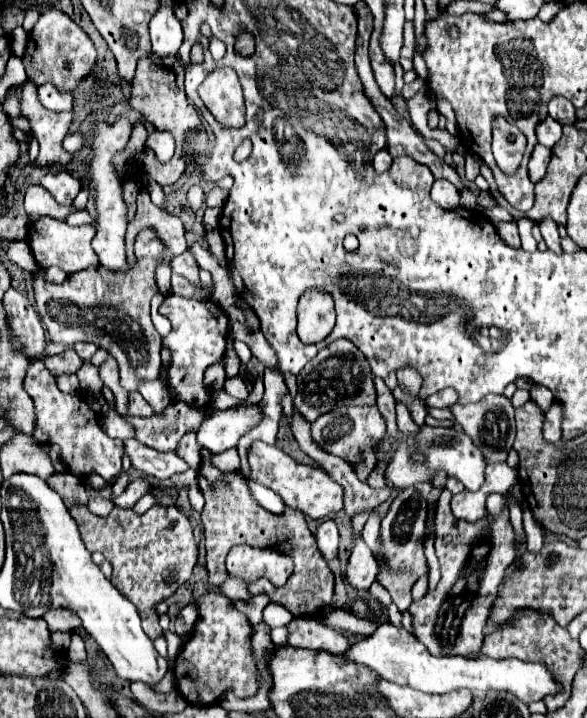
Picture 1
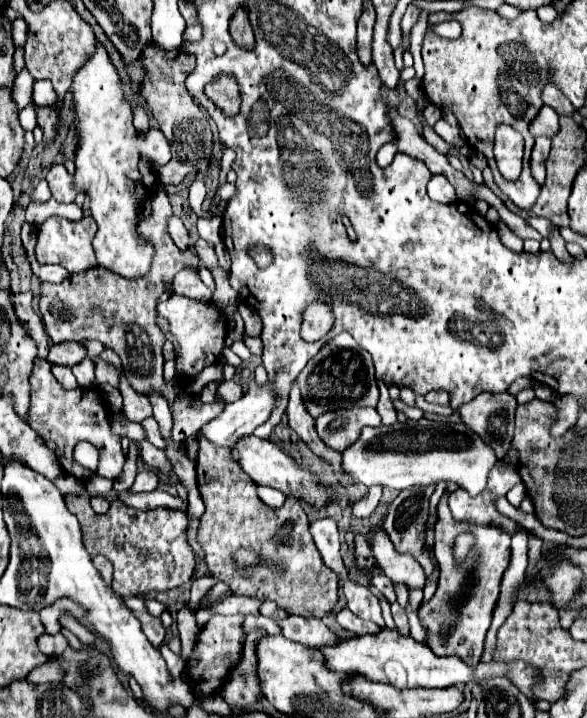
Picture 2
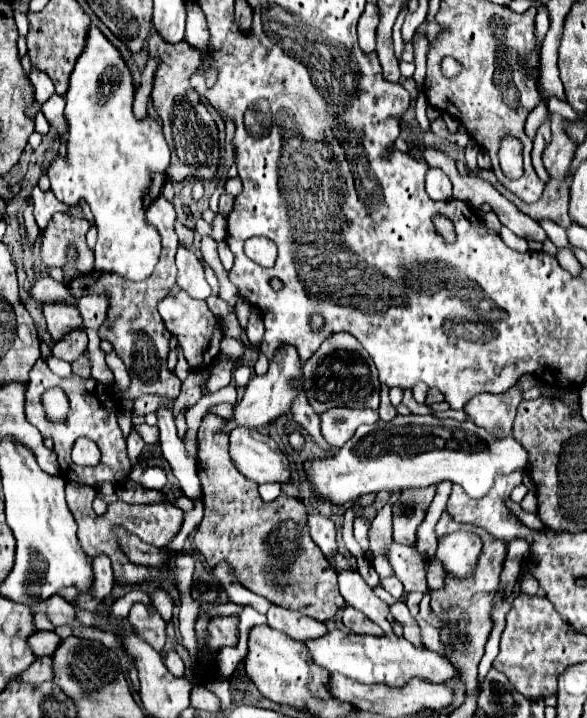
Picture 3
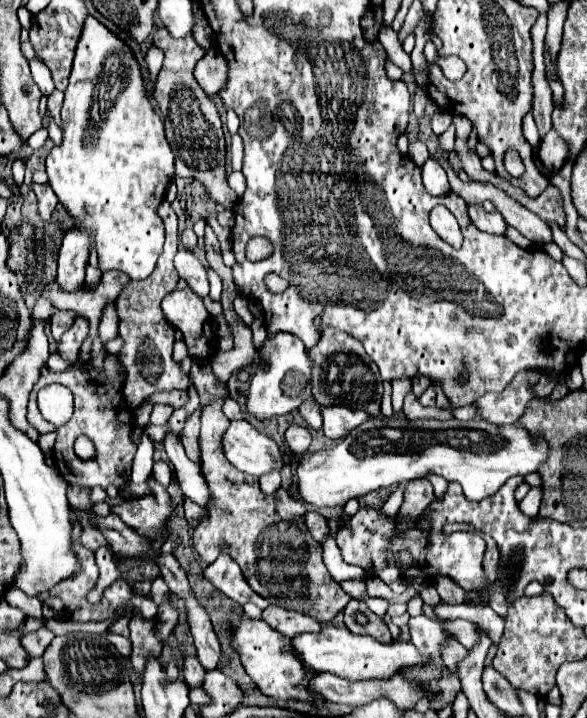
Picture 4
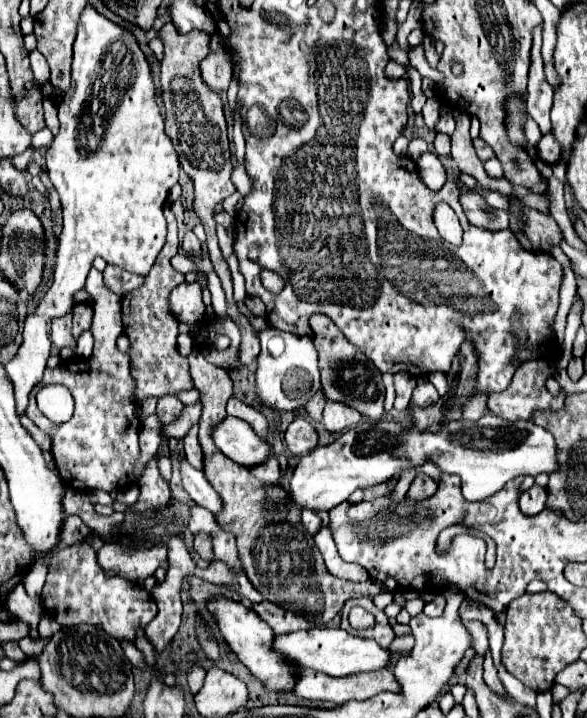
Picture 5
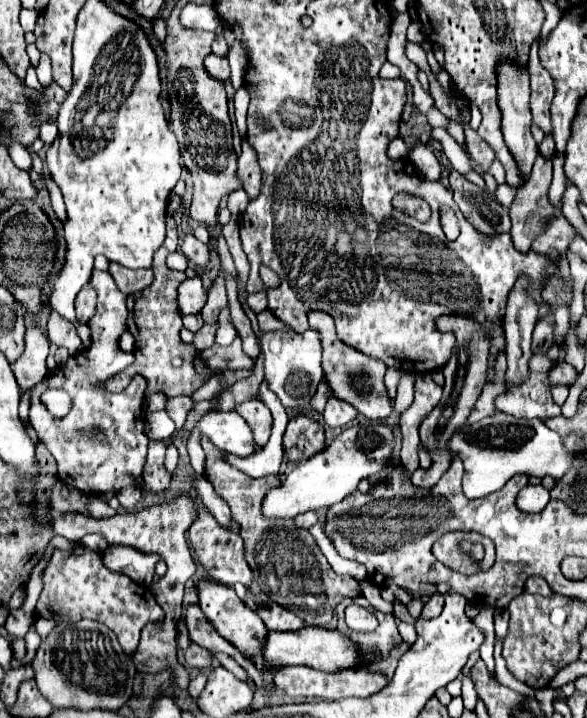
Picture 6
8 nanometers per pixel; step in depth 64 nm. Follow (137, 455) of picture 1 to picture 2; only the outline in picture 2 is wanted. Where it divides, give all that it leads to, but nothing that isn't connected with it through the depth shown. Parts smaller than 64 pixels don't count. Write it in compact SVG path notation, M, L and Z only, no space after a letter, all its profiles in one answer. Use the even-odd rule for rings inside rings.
M146 440L138 442L138 448L140 448L140 456L144 458L146 464L150 464L152 468L158 468L162 474L170 472L170 462L168 462L166 454L164 454L160 448L152 446L152 444L146 442Z

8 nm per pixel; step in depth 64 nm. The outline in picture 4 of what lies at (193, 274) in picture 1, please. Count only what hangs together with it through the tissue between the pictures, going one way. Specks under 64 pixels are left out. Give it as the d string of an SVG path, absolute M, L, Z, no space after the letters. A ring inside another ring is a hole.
M164 200L158 208L158 214L166 226L166 242L158 258L158 264L146 280L130 282L130 286L122 290L120 296L116 298L116 310L120 318L120 336L124 338L124 348L120 350L118 356L124 362L124 368L128 372L128 378L124 384L124 398L130 410L140 406L148 396L152 396L158 390L174 390L174 388L186 390L190 386L190 378L182 370L182 364L174 362L172 358L172 348L176 342L174 328L168 324L160 308L162 298L168 292L172 292L178 284L178 272L172 264L172 258L178 250L178 224L176 224L176 214L170 208L170 202ZM60 310L50 318L50 330L52 330L52 336L56 342L60 342L62 334L72 326L74 318L76 318L76 312L72 312L72 310Z

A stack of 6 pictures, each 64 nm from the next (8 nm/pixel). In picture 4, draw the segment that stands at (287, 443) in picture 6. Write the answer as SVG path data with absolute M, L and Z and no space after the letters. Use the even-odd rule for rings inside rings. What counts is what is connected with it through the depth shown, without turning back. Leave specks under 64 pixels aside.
M292 424L286 430L286 442L288 442L288 446L290 446L290 450L294 454L304 454L312 444L312 434L310 434L310 430L306 426Z

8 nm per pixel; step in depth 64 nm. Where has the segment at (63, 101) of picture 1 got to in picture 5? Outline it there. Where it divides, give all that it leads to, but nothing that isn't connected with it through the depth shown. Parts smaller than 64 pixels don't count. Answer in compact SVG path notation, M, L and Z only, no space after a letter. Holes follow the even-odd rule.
M32 50L30 52L30 62L32 62L32 72L34 72L34 78L44 84L48 78L50 78L50 70L48 70L48 64L46 60L42 58L42 54L38 50Z

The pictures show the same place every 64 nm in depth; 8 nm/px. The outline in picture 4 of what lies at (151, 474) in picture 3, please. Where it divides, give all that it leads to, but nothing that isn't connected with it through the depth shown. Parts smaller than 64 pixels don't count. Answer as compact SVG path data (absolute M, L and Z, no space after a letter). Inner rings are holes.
M156 462L154 464L154 468L152 468L152 476L160 482L160 484L164 484L164 486L168 486L170 484L170 466L166 464L166 462Z

